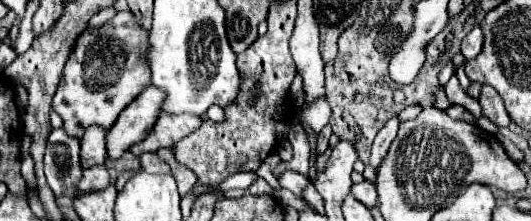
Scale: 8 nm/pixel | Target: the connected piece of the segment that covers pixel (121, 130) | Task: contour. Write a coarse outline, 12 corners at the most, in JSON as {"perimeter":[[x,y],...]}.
{"perimeter":[[149,85],[105,135],[107,159],[141,143],[165,93]]}

